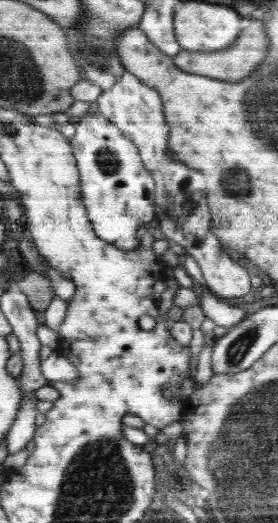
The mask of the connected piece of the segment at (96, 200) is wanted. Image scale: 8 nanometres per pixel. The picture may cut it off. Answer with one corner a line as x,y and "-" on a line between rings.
95,109
77,119
72,138
77,169
81,170
81,192
89,220
102,240
119,249
134,250
142,245
136,242
136,232
147,228
154,214
156,203
154,182
149,170
142,166
139,150
118,125
109,121

